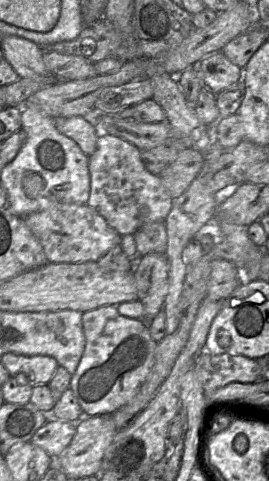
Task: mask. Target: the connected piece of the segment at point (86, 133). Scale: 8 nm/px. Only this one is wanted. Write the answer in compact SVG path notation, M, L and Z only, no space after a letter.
M79 116L55 118L57 130L77 143L82 152L90 157L97 148L100 132L90 118Z

